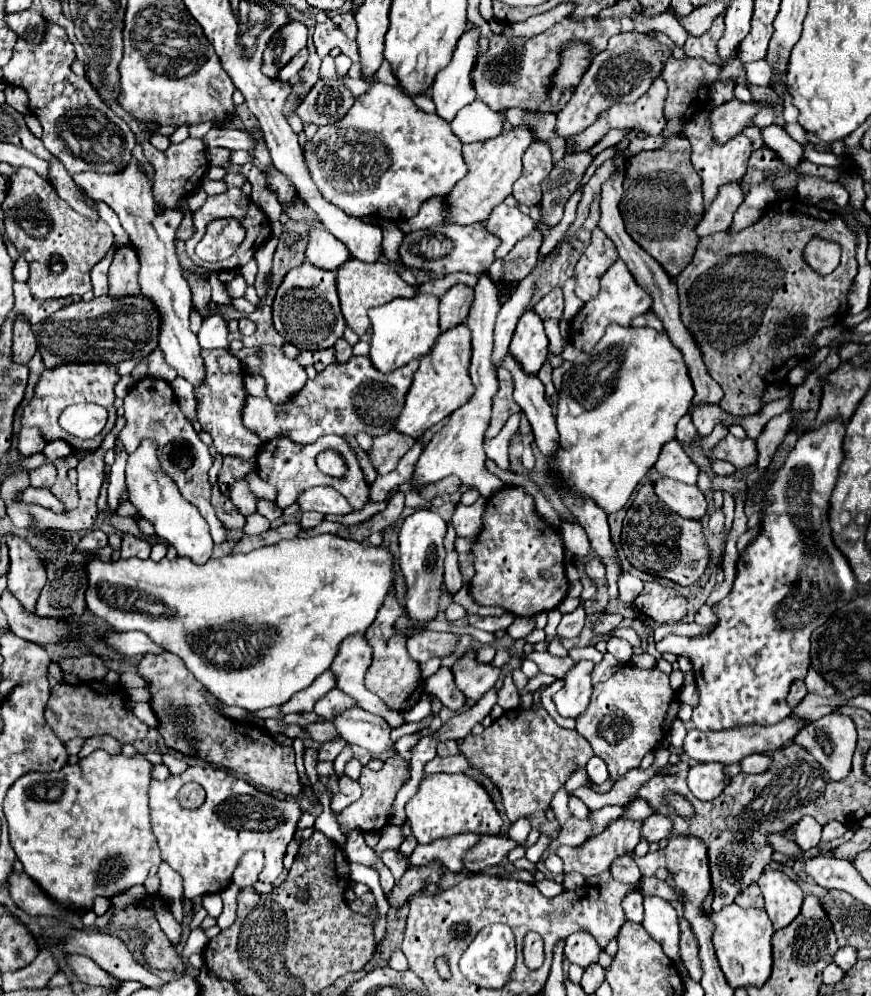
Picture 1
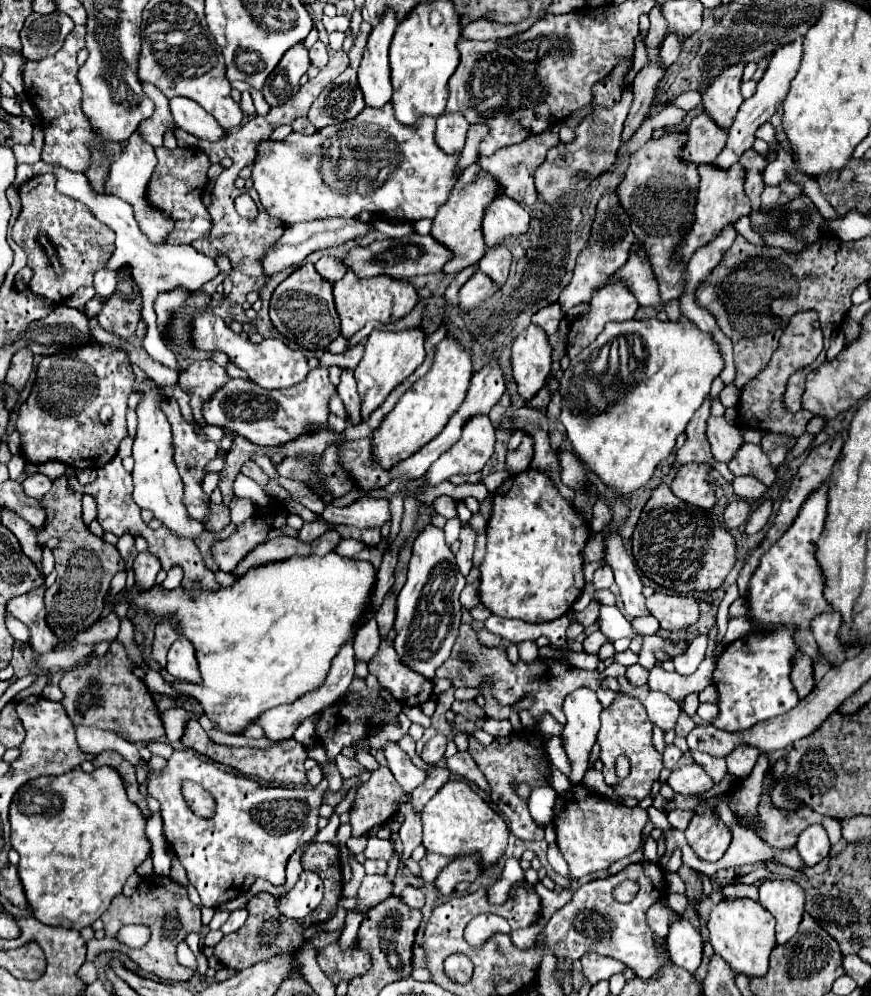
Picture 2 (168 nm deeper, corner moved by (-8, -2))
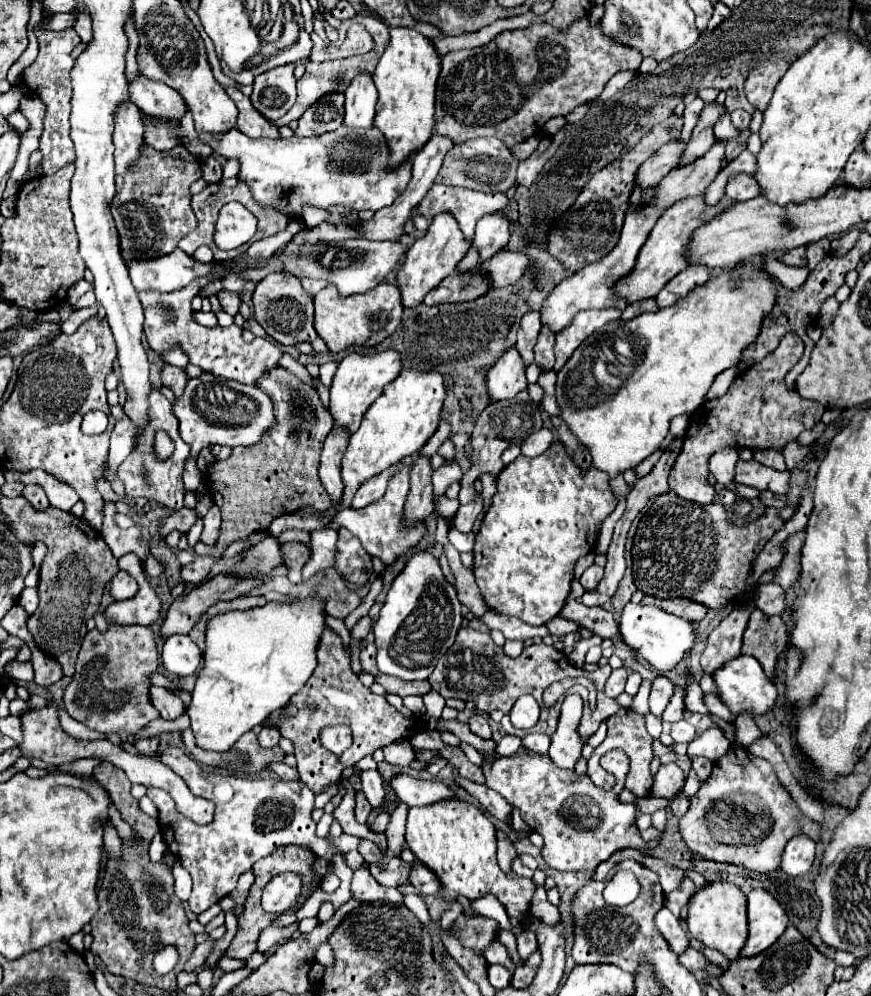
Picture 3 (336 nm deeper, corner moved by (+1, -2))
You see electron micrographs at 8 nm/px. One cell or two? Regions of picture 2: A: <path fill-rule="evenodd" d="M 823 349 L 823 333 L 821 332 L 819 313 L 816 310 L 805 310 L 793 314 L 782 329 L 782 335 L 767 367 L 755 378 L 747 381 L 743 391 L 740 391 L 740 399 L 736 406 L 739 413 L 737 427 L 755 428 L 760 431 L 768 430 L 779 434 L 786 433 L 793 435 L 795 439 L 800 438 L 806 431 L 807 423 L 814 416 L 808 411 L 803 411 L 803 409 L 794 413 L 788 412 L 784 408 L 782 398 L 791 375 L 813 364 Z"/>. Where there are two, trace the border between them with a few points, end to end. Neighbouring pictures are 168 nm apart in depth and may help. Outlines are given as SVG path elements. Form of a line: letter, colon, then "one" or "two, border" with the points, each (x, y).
A: one

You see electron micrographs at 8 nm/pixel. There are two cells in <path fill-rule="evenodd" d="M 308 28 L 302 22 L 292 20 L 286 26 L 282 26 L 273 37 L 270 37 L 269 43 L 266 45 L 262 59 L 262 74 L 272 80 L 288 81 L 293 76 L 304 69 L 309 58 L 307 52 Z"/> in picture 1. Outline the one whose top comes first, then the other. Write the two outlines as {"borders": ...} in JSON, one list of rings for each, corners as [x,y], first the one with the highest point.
{"borders":[[[[296,20],[290,21],[273,33],[263,53],[262,74],[269,79],[280,80],[278,71],[305,48],[307,38],[307,26]]],[[[303,48],[301,51],[294,56],[294,58],[289,61],[280,71],[278,71],[278,76],[281,81],[286,82],[293,76],[298,76],[298,73],[304,69],[305,64],[309,58],[309,52],[307,48]]]]}

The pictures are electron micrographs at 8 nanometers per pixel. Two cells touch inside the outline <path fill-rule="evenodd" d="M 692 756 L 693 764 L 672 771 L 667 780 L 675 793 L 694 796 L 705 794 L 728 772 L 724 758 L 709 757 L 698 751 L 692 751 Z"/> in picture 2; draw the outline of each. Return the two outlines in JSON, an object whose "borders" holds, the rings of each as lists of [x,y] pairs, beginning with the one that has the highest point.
{"borders":[[[[692,751],[692,756],[694,763],[703,766],[705,771],[709,773],[709,776],[713,778],[714,784],[718,784],[725,777],[725,773],[728,772],[724,758],[709,757],[708,754],[698,753],[698,751]]],[[[696,763],[672,771],[667,782],[675,793],[694,796],[709,792],[714,786],[713,778],[703,766]]]]}

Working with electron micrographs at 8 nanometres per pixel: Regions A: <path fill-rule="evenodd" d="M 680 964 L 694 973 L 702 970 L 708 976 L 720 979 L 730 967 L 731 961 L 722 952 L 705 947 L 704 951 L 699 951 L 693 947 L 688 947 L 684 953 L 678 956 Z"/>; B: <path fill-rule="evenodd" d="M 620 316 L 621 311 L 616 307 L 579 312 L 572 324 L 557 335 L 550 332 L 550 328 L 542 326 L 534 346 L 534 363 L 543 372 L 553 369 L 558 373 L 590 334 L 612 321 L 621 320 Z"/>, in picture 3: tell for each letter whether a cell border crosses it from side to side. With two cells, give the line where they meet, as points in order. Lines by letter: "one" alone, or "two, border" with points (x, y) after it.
A: two, border (703, 952), (708, 959), (724, 972)
B: two, border (556, 335), (552, 347), (555, 356), (553, 368)

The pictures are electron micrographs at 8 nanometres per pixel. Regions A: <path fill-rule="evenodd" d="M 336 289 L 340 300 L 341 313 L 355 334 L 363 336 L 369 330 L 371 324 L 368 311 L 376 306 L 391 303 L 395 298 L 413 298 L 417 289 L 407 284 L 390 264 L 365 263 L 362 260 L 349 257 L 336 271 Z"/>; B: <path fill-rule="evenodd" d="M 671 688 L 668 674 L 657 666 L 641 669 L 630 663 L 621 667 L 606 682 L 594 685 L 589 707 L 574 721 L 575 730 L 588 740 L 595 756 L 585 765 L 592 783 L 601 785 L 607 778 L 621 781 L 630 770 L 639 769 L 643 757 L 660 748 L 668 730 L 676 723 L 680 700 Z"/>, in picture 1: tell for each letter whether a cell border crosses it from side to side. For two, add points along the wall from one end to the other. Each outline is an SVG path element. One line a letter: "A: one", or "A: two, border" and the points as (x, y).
A: one
B: two, border (595, 756), (597, 755), (606, 765), (608, 778)

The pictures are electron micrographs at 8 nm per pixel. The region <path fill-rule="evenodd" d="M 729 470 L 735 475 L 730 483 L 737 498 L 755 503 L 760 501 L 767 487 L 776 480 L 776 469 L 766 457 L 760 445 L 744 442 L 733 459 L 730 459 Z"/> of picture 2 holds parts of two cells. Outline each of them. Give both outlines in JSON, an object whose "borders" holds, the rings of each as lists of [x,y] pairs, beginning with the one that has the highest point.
{"borders":[[[[744,442],[728,465],[735,476],[751,475],[766,487],[770,487],[776,480],[776,469],[772,468],[760,445]]],[[[751,475],[735,476],[730,484],[737,498],[746,499],[752,503],[755,503],[755,498],[758,498],[756,502],[762,500],[767,491],[765,484]]]]}

